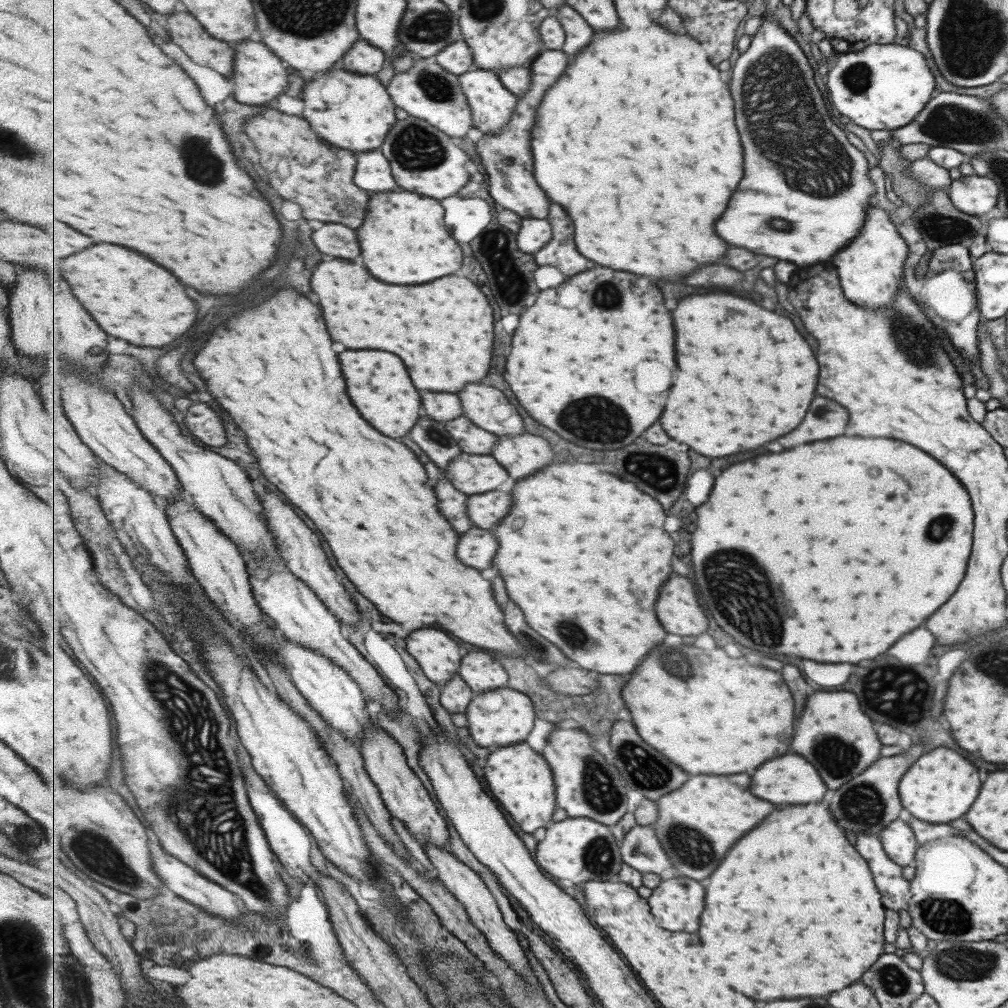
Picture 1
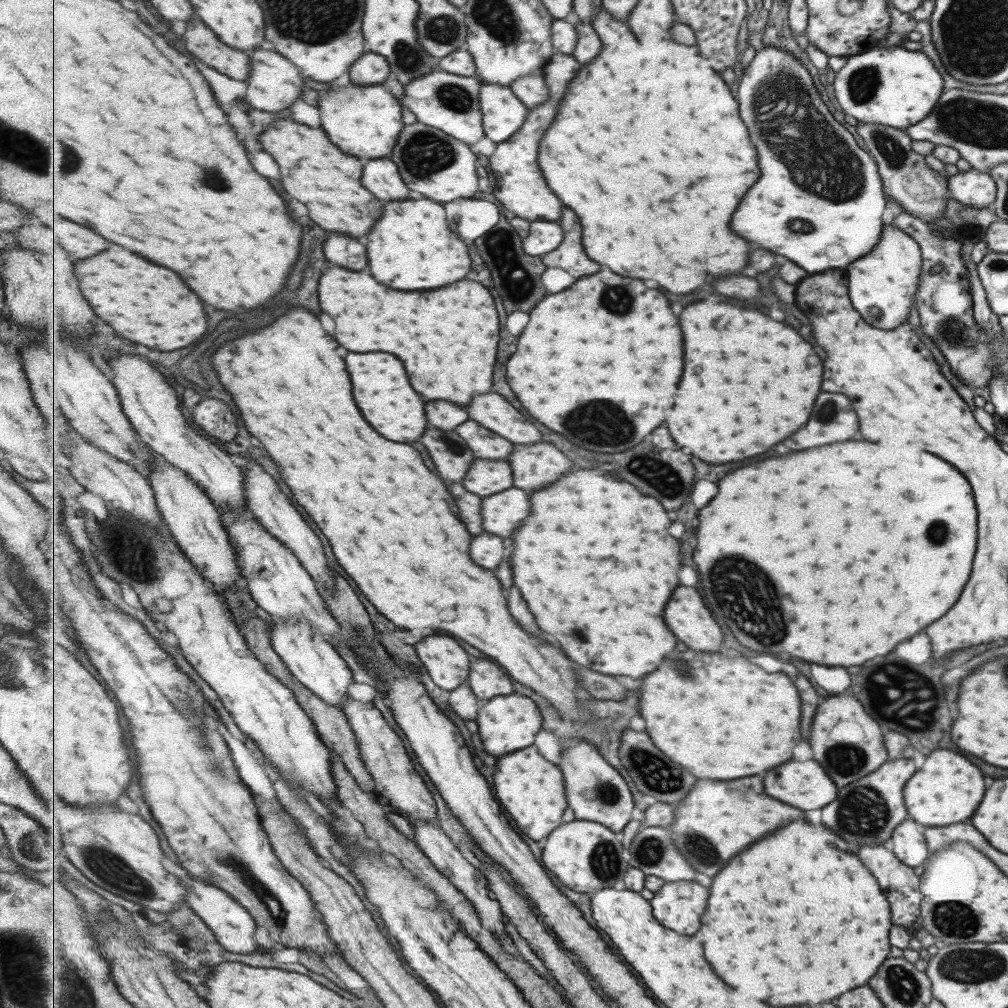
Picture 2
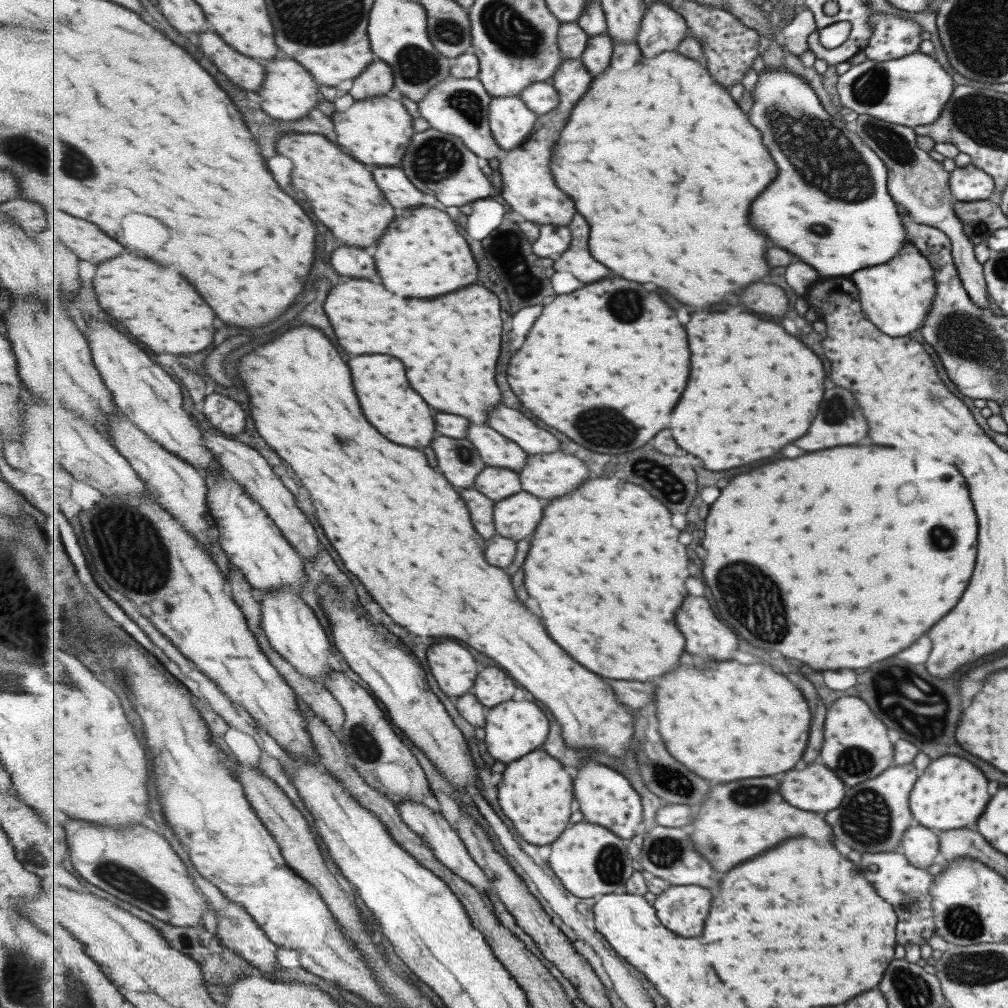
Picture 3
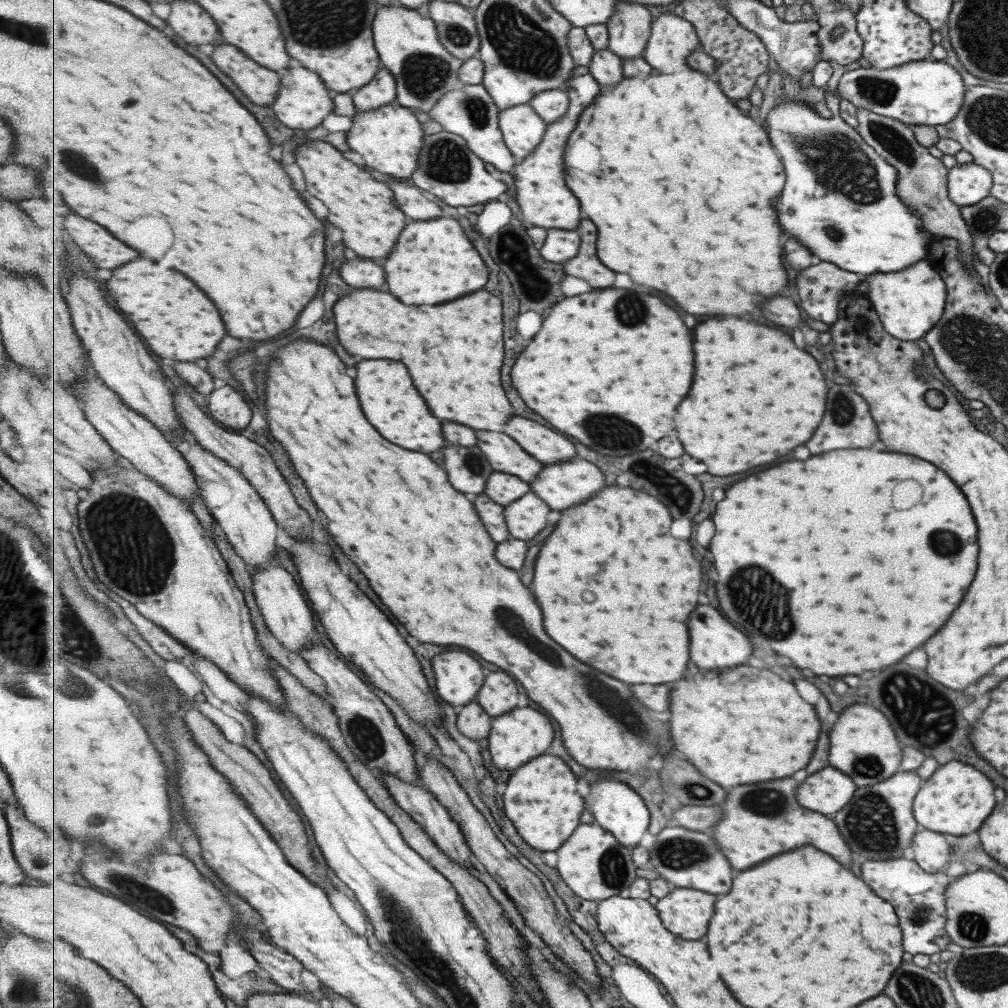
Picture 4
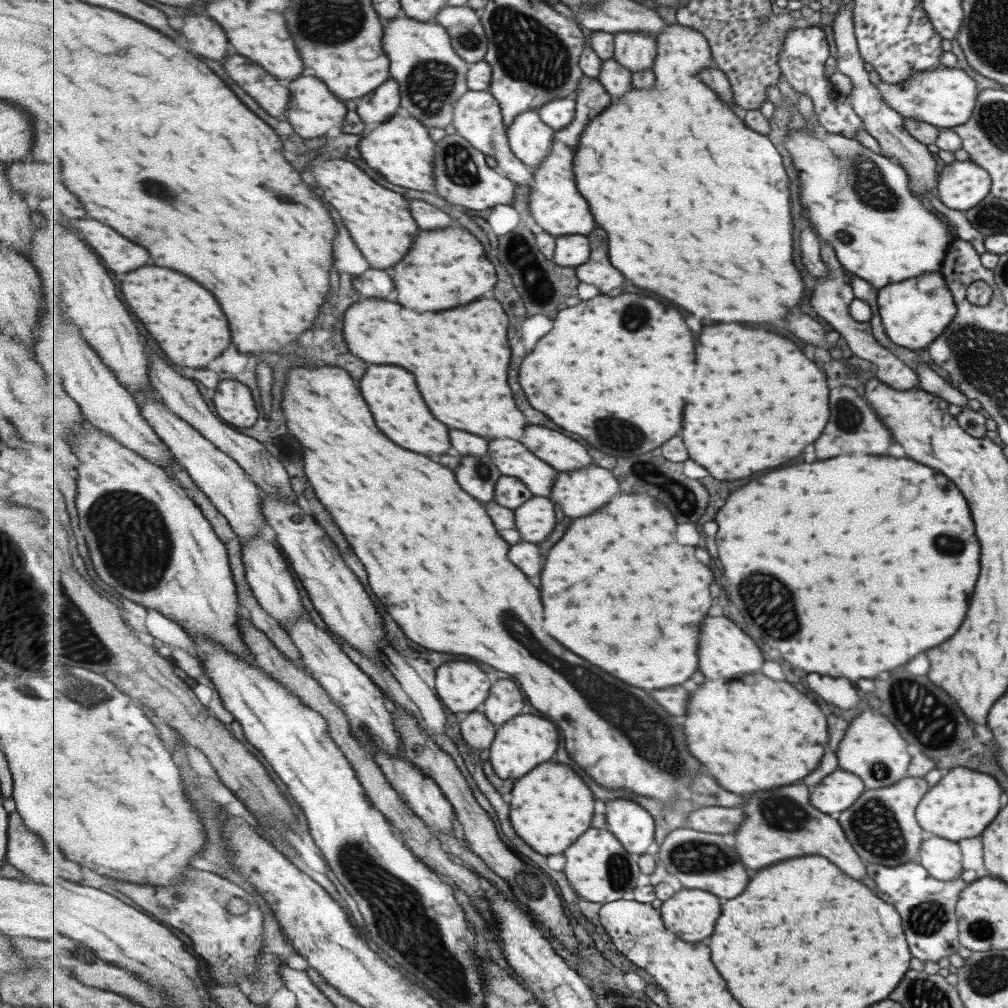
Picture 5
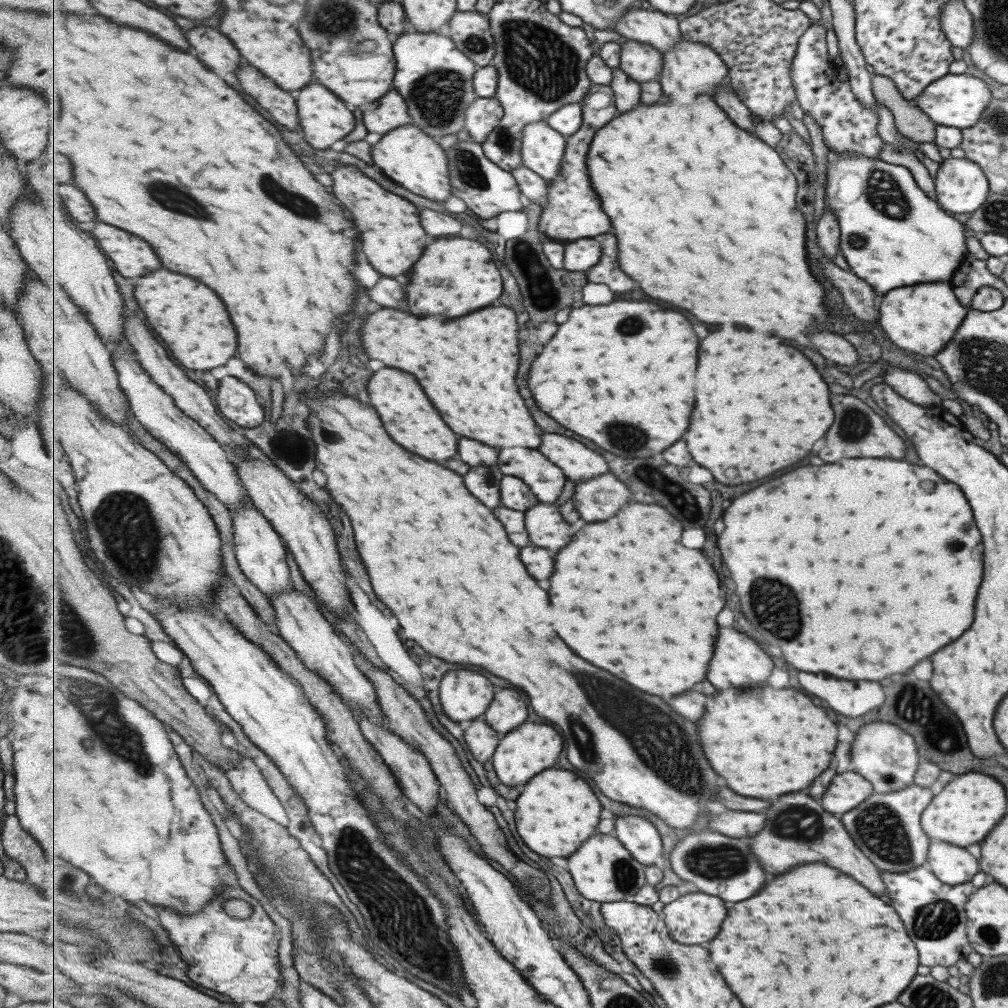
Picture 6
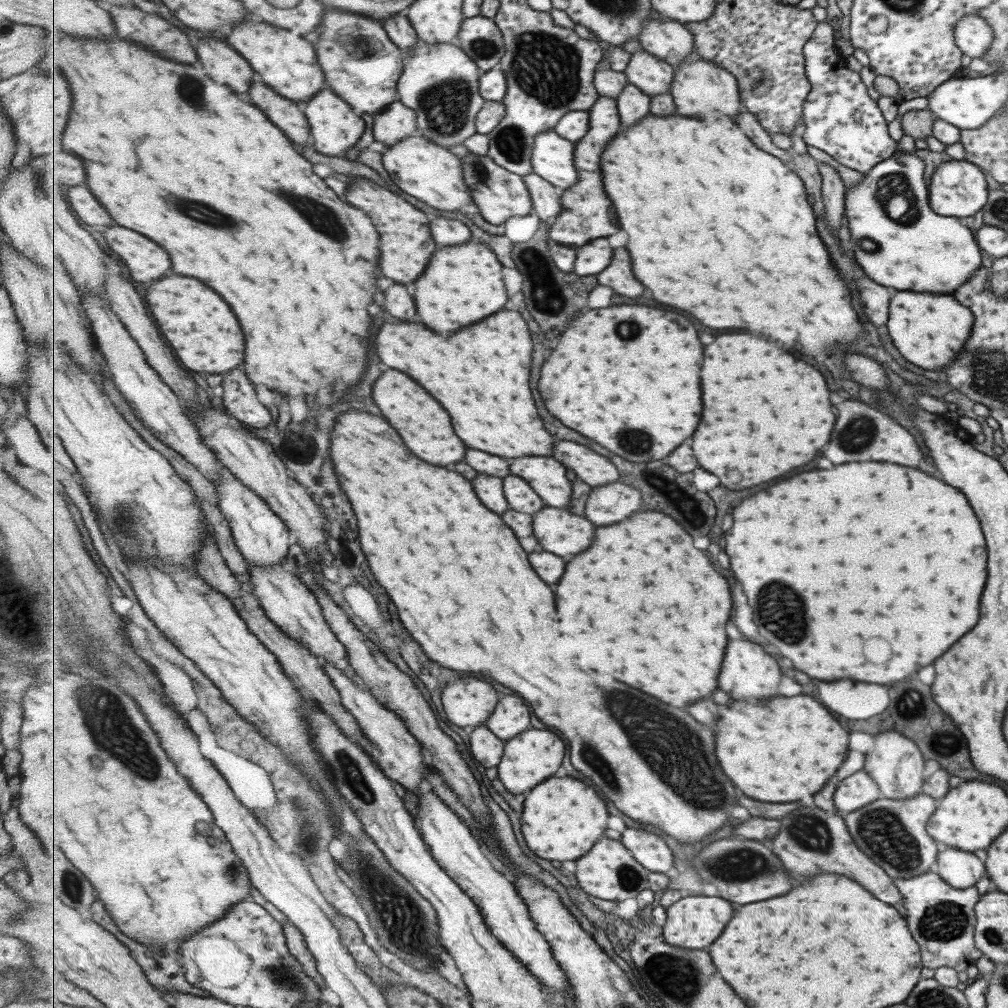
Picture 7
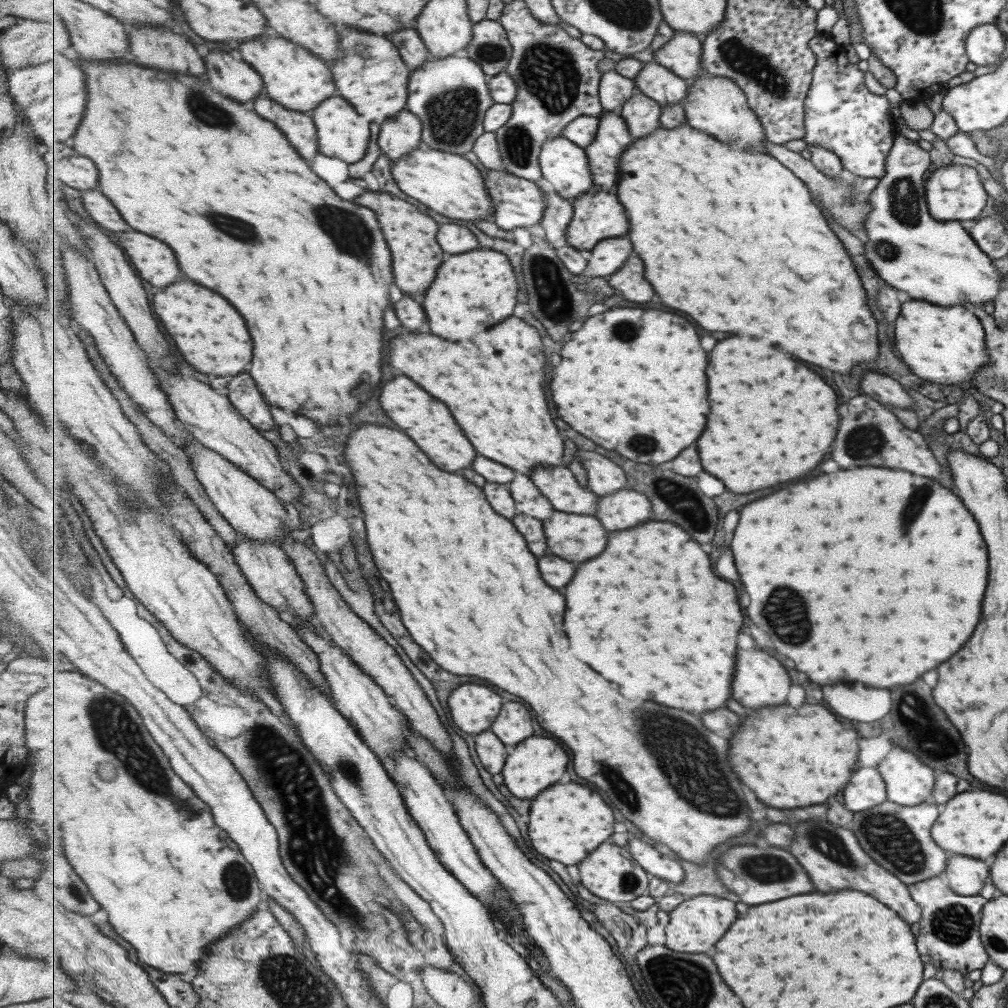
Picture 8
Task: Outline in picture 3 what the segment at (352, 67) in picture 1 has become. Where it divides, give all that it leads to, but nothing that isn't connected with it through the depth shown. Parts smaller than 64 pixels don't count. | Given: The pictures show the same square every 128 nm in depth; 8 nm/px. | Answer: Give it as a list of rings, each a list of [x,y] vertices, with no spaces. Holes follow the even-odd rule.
[[[376,59],[366,72],[355,78],[349,93],[356,100],[367,100],[389,94],[395,87],[394,70],[390,64]]]

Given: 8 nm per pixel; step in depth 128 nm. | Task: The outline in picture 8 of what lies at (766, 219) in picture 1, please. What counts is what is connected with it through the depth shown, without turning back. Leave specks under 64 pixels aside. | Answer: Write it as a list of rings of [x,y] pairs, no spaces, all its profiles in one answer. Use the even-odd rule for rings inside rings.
[[[894,136],[883,176],[867,196],[871,210],[860,233],[865,258],[887,286],[901,290],[904,296],[909,294],[909,298],[937,306],[973,304],[982,308],[997,298],[1002,275],[959,221],[937,222],[931,218],[922,178],[929,164],[928,153],[915,141]]]

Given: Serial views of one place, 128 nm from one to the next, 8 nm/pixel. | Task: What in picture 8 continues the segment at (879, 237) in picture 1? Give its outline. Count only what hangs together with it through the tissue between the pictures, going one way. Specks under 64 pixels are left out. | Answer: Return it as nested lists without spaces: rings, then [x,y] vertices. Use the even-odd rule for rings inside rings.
[[[904,298],[901,312],[893,321],[895,349],[909,370],[925,380],[925,384],[945,387],[971,384],[975,372],[990,364],[983,342],[983,327],[963,306],[931,306],[931,303],[919,300],[905,302]]]

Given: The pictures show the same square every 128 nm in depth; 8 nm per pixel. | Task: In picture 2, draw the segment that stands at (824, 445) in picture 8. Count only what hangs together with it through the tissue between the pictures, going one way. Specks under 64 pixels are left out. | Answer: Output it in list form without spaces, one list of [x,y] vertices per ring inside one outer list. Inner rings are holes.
[[[709,300],[685,308],[681,322],[687,342],[687,370],[675,410],[667,420],[679,446],[691,448],[695,456],[709,464],[737,462],[769,452],[809,422],[813,400],[821,390],[821,360],[797,330],[763,312],[731,304],[713,304]]]

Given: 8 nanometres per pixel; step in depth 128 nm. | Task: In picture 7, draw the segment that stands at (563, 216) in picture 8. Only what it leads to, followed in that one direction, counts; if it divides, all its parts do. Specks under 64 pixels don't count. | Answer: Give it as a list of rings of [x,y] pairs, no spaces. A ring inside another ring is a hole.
[[[535,172],[527,174],[523,178],[530,187],[534,213],[539,215],[540,220],[543,220],[545,224],[549,226],[555,224],[559,214],[563,212],[562,190]]]

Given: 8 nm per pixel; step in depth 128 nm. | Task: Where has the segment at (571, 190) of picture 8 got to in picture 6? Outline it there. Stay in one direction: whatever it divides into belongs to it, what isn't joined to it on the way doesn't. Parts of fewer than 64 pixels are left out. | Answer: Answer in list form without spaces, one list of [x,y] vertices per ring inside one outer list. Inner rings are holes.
[[[533,122],[523,130],[523,162],[549,180],[562,174],[566,158],[567,135],[561,134],[548,122]]]

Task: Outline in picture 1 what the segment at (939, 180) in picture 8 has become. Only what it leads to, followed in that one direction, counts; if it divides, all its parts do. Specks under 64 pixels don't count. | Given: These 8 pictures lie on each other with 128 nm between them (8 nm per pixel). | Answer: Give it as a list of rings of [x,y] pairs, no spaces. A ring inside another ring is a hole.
[[[975,174],[961,175],[950,182],[948,197],[956,209],[979,217],[995,206],[998,188],[990,178]]]

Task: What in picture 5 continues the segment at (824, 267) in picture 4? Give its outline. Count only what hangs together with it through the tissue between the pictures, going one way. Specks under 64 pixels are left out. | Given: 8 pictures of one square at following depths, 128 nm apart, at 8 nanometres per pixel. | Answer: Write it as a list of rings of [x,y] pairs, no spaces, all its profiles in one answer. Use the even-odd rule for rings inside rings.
[[[821,241],[821,260],[827,266],[827,274],[815,284],[813,292],[811,292],[811,308],[817,312],[817,316],[821,316],[825,322],[829,322],[833,326],[833,330],[837,331],[844,338],[847,346],[853,355],[859,359],[869,361],[874,364],[875,378],[878,382],[889,386],[893,390],[913,390],[919,389],[918,377],[915,371],[908,368],[901,360],[889,352],[885,347],[882,347],[875,341],[871,334],[871,326],[867,321],[858,322],[849,315],[849,302],[853,300],[851,293],[851,283],[849,276],[845,275],[840,266],[840,262],[835,260],[835,252],[833,246],[827,241]]]

